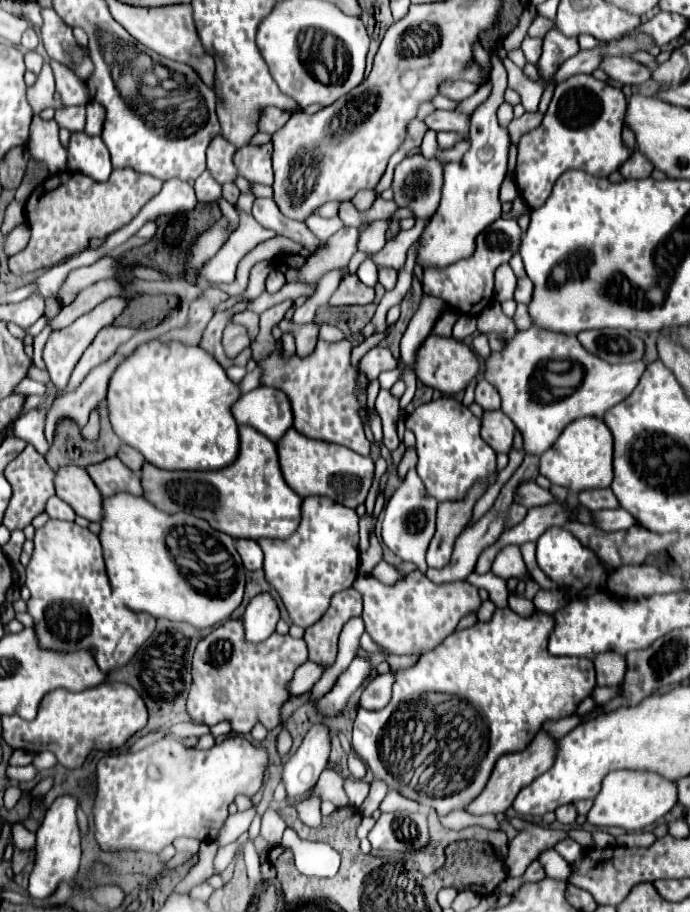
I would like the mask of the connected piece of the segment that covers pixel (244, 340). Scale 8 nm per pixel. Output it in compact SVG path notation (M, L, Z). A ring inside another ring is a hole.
M228 325L224 331L224 351L228 357L236 357L242 349L250 347L250 335L244 325Z

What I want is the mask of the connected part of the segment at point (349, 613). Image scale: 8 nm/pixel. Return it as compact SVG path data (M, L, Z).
M356 589L340 591L332 597L330 609L320 621L306 629L304 641L308 645L308 659L316 661L324 669L332 667L338 653L338 635L350 617L360 617L362 597Z

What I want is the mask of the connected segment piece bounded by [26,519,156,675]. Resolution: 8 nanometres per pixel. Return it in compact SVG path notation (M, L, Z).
M50 519L44 527L36 529L34 535L34 553L26 567L26 587L30 589L30 599L26 601L28 613L34 619L34 631L42 649L58 651L58 653L74 653L74 651L90 651L100 671L106 675L124 667L148 641L148 637L156 629L156 619L148 613L136 613L128 609L114 593L106 575L106 565L102 557L100 539L90 531L76 523Z

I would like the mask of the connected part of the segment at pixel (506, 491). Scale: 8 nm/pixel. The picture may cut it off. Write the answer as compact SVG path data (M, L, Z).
M526 455L526 457L524 457L524 461L522 461L522 465L516 469L516 473L502 485L500 495L498 495L498 499L494 501L492 509L490 509L486 515L482 515L474 525L466 527L466 529L464 529L466 533L462 533L462 535L456 539L456 547L454 547L454 553L452 553L450 563L448 563L446 567L442 567L442 569L428 569L428 577L430 577L434 583L452 583L452 581L462 581L462 579L466 581L466 577L474 571L474 565L476 565L480 553L482 553L486 547L494 545L496 539L504 533L504 529L506 529L506 519L508 519L508 509L510 509L510 505L514 503L516 487L522 485L524 481L534 481L534 479L538 477L538 465L540 465L540 457L538 457L538 455Z

